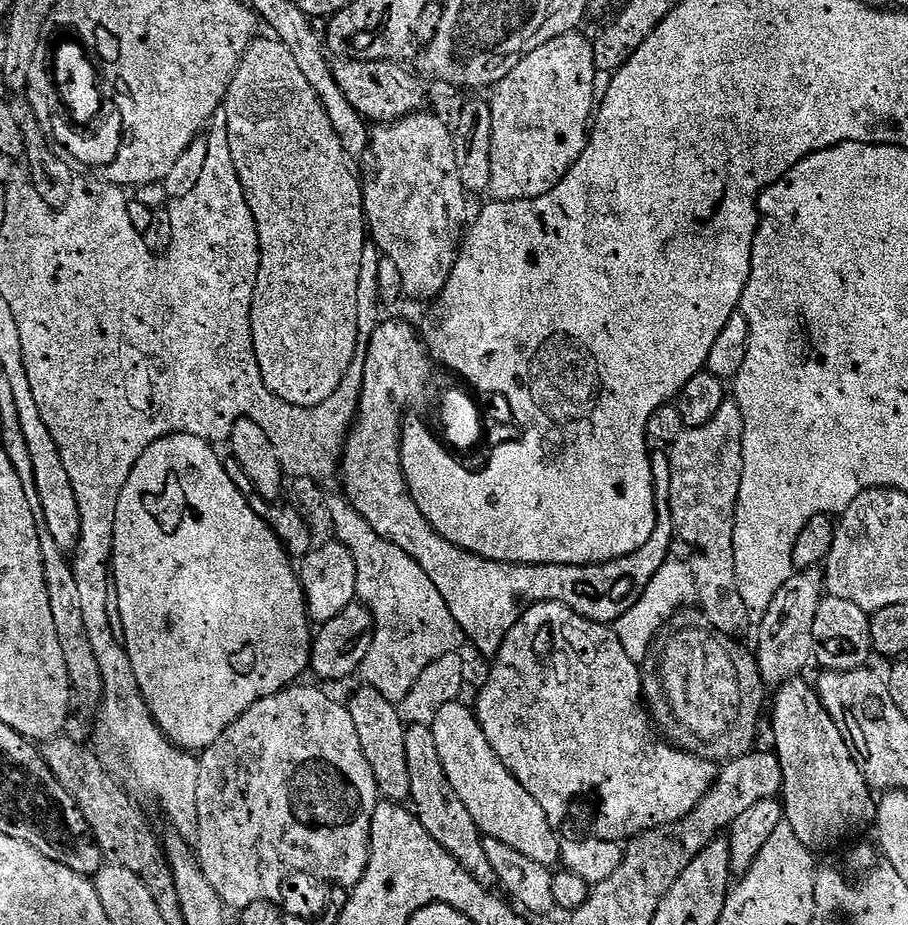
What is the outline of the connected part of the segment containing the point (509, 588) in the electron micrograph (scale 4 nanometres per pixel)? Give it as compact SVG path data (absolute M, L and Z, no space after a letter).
M454 542L444 544L444 593L446 606L450 608L454 619L458 622L470 641L470 644L481 652L484 658L492 658L492 648L500 648L502 642L508 637L508 632L524 616L527 608L535 604L545 604L553 600L559 604L565 604L567 608L573 608L579 616L588 612L588 570L586 566L574 566L573 564L503 564L482 558L473 552L462 550L454 546Z

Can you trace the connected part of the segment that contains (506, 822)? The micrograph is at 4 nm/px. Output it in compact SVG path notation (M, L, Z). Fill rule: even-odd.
M444 702L439 705L436 717L430 720L434 734L434 742L438 745L438 758L442 762L442 770L453 778L459 776L492 776L492 840L506 842L506 846L514 846L514 850L526 854L526 858L534 858L534 862L556 866L560 864L562 836L557 825L538 806L534 794L510 774L510 770L497 761L494 746L490 746L490 738L482 730L480 720L471 707L461 702Z

